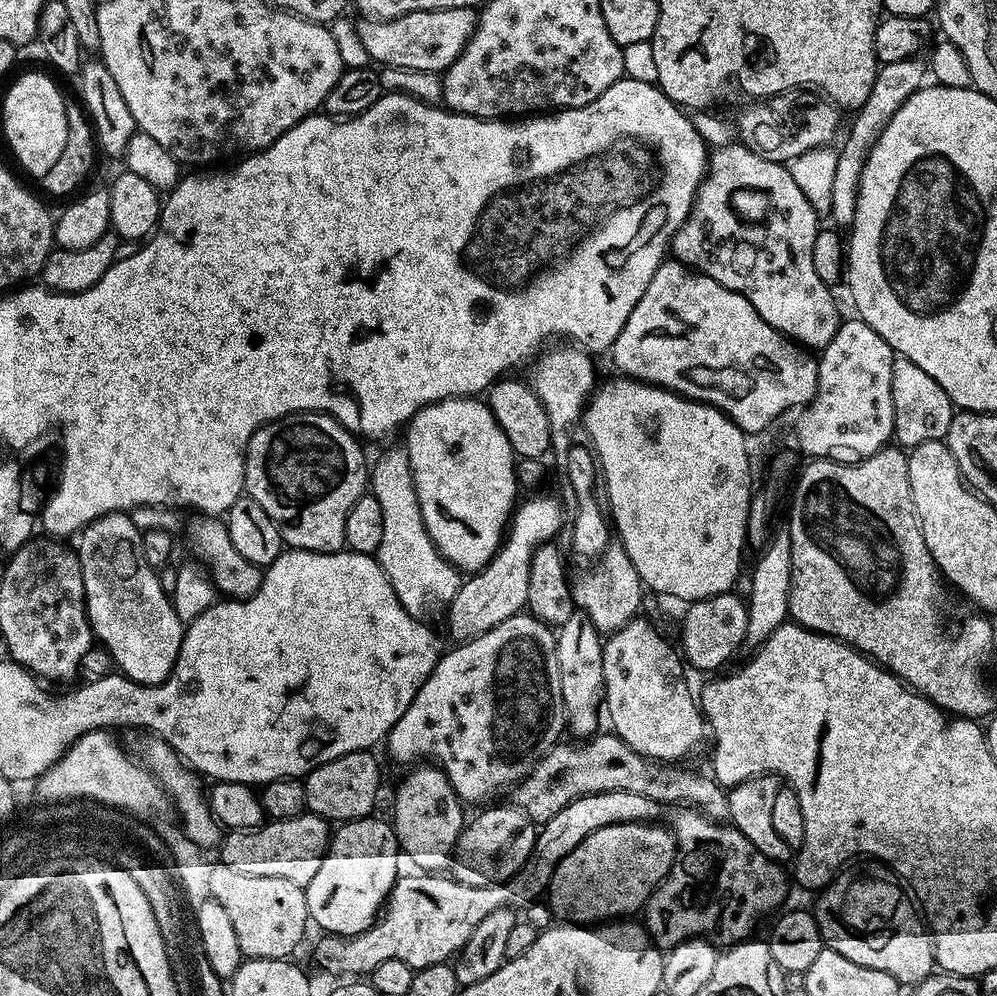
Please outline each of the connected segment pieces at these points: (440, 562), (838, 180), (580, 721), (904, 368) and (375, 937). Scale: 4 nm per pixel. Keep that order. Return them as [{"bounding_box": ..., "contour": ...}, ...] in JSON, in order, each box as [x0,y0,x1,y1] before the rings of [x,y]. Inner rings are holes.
[{"bounding_box":[370,447,462,618],"contour":[[[407,447],[388,448],[376,461],[371,461],[370,494],[374,498],[378,498],[378,503],[382,506],[382,542],[378,553],[382,570],[386,574],[386,578],[390,578],[390,586],[394,586],[394,594],[398,594],[406,611],[417,618],[429,618],[428,616],[435,614],[436,608],[443,609],[451,604],[454,594],[458,594],[460,589],[462,573],[436,549],[435,542],[430,538],[430,534],[422,522],[422,514],[412,481],[412,472],[408,468]]]},{"bounding_box":[831,58,926,226],"contour":[[[911,58],[902,62],[880,64],[876,70],[876,77],[870,86],[870,98],[862,102],[860,108],[855,109],[852,129],[844,140],[844,145],[838,148],[838,170],[834,170],[834,192],[832,194],[831,219],[834,218],[844,226],[851,225],[858,198],[858,182],[860,181],[860,167],[864,164],[864,157],[872,148],[872,143],[880,135],[888,119],[896,113],[896,109],[904,103],[910,94],[916,92],[925,83],[926,64],[923,59]],[[925,76],[925,80],[924,80]]]},{"bounding_box":[555,609,603,739],"contour":[[[573,609],[566,622],[557,629],[555,657],[558,658],[559,685],[562,691],[566,726],[577,739],[585,739],[597,733],[598,701],[603,687],[602,674],[603,637],[580,609]],[[597,704],[597,706],[595,705]]]},{"bounding_box":[890,356,954,450],"contour":[[[896,356],[892,362],[890,386],[894,394],[894,430],[892,435],[901,449],[911,450],[922,442],[944,440],[950,430],[950,422],[954,415],[952,399],[922,370],[922,366],[914,366],[905,356]]]},{"bounding_box":[316,790,666,978],"contour":[[[610,790],[609,792],[599,792],[578,798],[554,818],[550,818],[546,823],[539,825],[536,841],[526,858],[524,865],[517,870],[508,880],[503,880],[501,884],[491,884],[490,886],[470,886],[463,884],[458,879],[448,874],[433,874],[423,870],[412,870],[412,873],[397,876],[394,886],[388,895],[388,902],[384,905],[376,923],[357,936],[333,936],[331,934],[321,935],[320,941],[316,944],[316,964],[324,972],[345,972],[345,977],[360,978],[363,974],[370,974],[374,966],[386,962],[386,958],[398,958],[406,962],[413,970],[434,966],[435,964],[449,963],[466,946],[467,940],[474,933],[486,914],[493,913],[499,907],[510,907],[515,910],[523,910],[529,904],[541,899],[547,893],[549,884],[552,883],[552,876],[558,870],[562,860],[565,860],[572,851],[575,850],[582,841],[590,834],[602,830],[607,824],[622,824],[625,822],[656,822],[660,815],[666,812],[665,805],[654,802],[650,798],[642,798],[642,794],[634,794],[626,790]]]}]

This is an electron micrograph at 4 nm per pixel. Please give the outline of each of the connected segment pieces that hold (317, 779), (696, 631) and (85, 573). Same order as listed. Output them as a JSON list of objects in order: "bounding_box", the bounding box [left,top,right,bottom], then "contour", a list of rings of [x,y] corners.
[{"bounding_box":[303,750,380,822],"contour":[[[368,750],[342,754],[342,758],[334,758],[307,773],[303,777],[307,811],[329,822],[360,820],[373,815],[375,808],[372,807],[380,792],[380,764],[372,755]]]},{"bounding_box":[680,591,747,672],"contour":[[[735,591],[723,592],[717,596],[711,596],[705,600],[694,600],[687,605],[688,608],[684,612],[684,621],[680,624],[680,644],[682,649],[682,656],[689,665],[692,664],[700,672],[712,672],[723,669],[728,659],[735,654],[736,651],[741,650],[745,643],[744,632],[747,630],[747,610],[745,608],[745,601],[736,597]]]},{"bounding_box":[79,512,185,684],"contour":[[[111,512],[90,522],[79,533],[80,569],[84,583],[84,604],[88,608],[88,623],[97,641],[104,643],[106,651],[112,655],[119,671],[136,684],[161,684],[172,672],[178,658],[180,643],[184,637],[185,621],[178,618],[172,608],[169,593],[159,585],[157,569],[146,562],[142,554],[142,532],[134,526],[131,515]]]}]

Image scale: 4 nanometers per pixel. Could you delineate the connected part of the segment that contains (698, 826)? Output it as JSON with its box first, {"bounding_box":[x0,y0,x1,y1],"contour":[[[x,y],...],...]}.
{"bounding_box":[642,806,788,950],"contour":[[[676,806],[669,812],[672,813],[667,823],[674,837],[676,858],[672,862],[672,871],[656,885],[642,909],[642,923],[652,943],[667,950],[684,940],[697,938],[711,938],[720,946],[749,939],[756,920],[774,911],[788,896],[788,880],[780,869],[781,865],[759,852],[731,823],[711,820],[687,806]]]}

